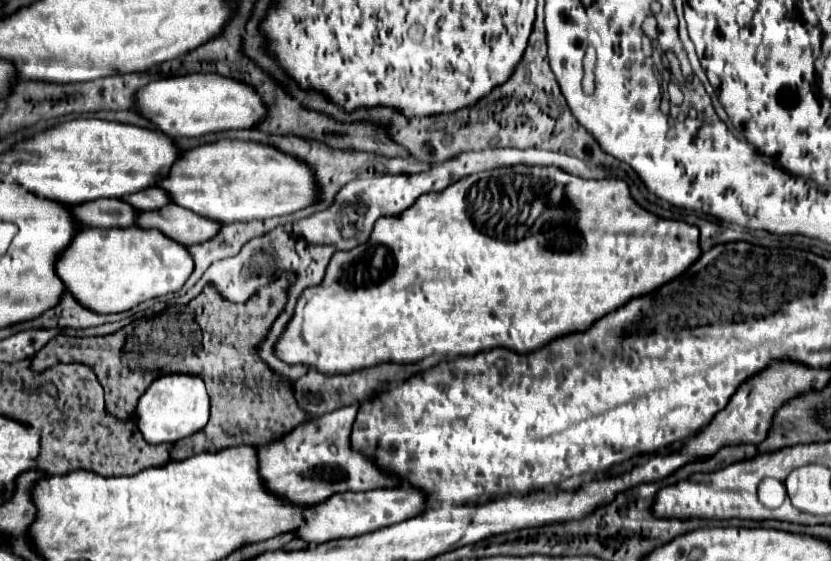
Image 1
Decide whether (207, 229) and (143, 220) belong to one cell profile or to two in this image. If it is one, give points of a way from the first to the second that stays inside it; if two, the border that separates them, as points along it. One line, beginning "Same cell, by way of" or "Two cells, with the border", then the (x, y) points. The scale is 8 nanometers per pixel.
Same cell, by way of (203, 225), (181, 222)

